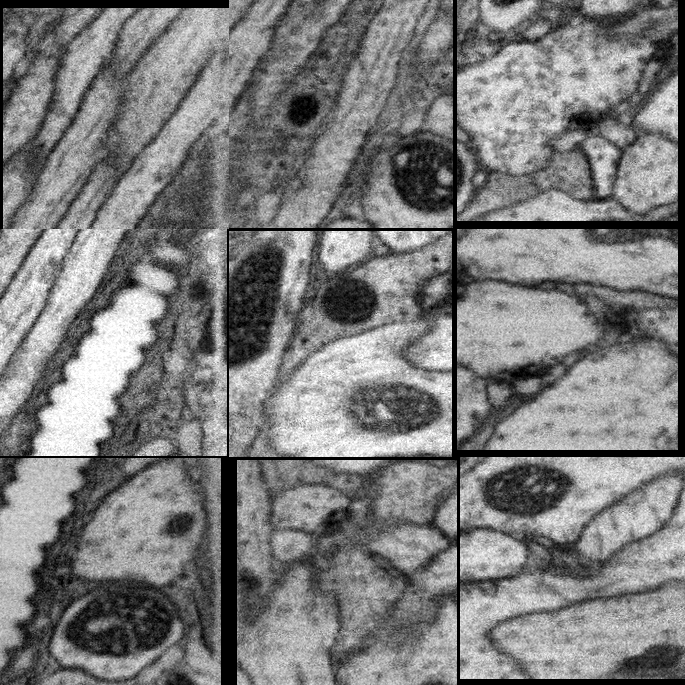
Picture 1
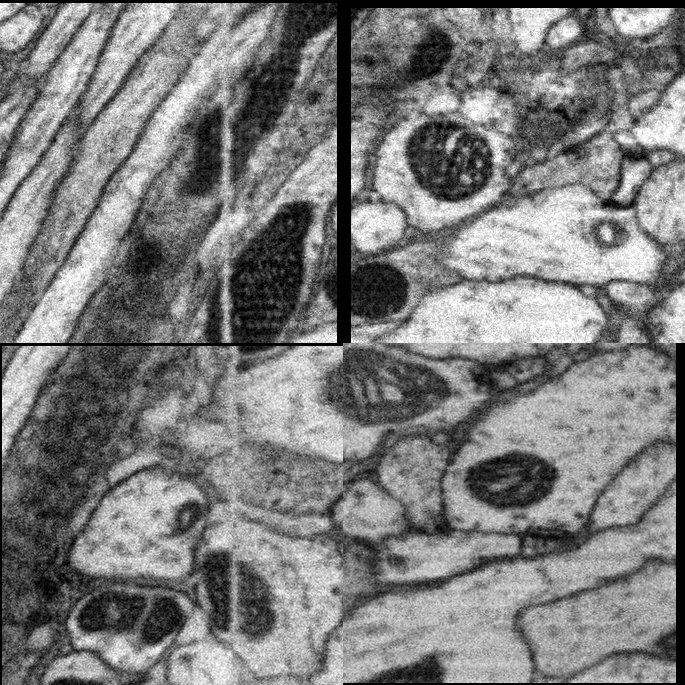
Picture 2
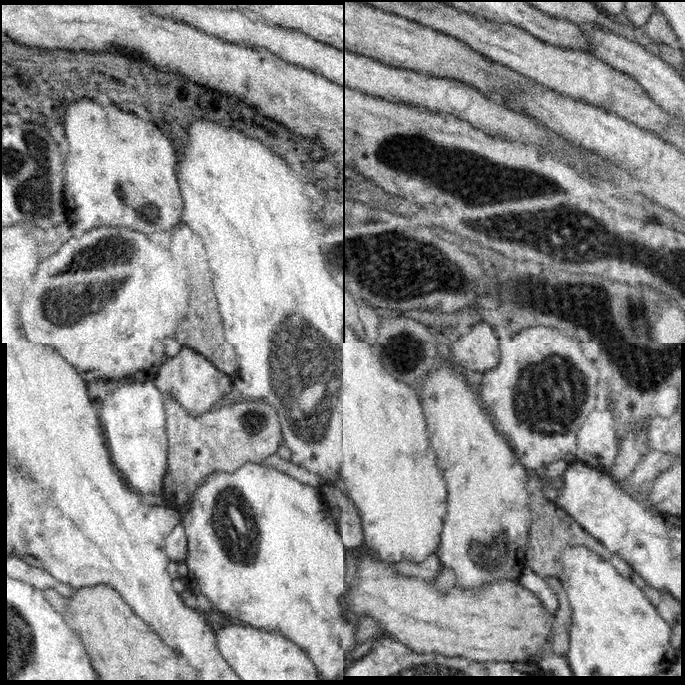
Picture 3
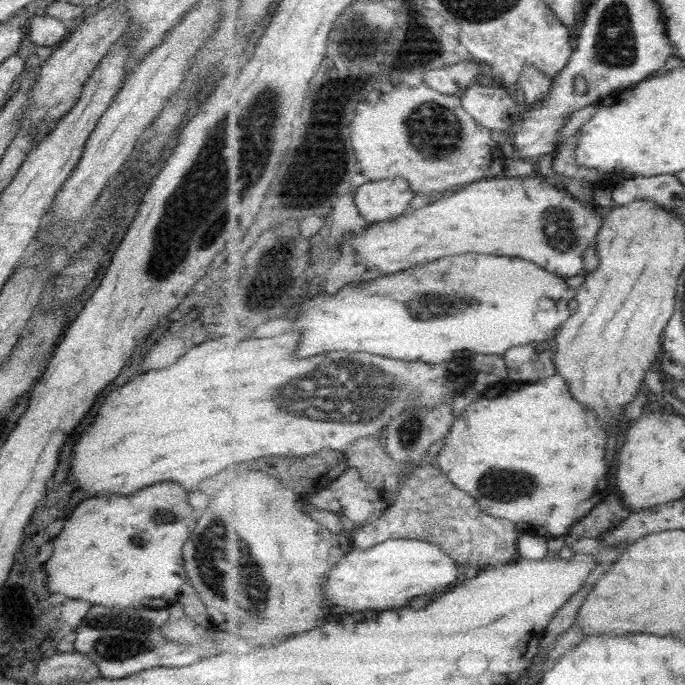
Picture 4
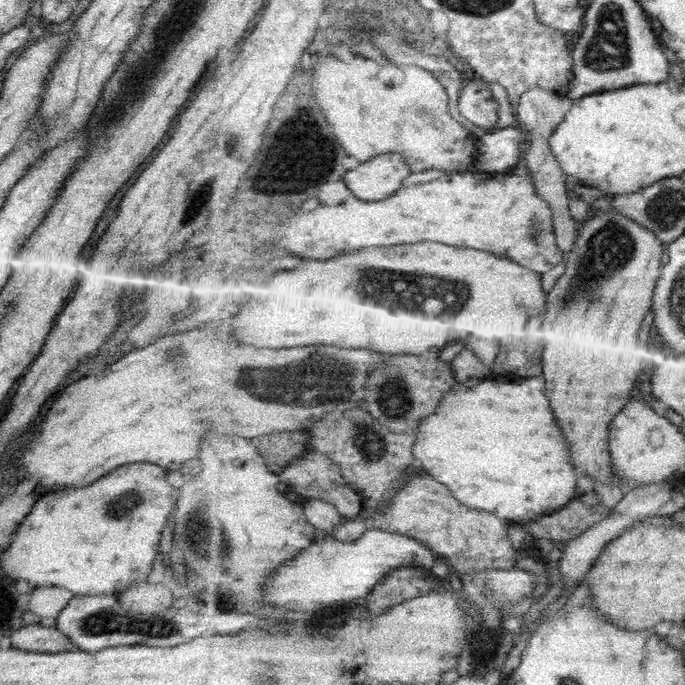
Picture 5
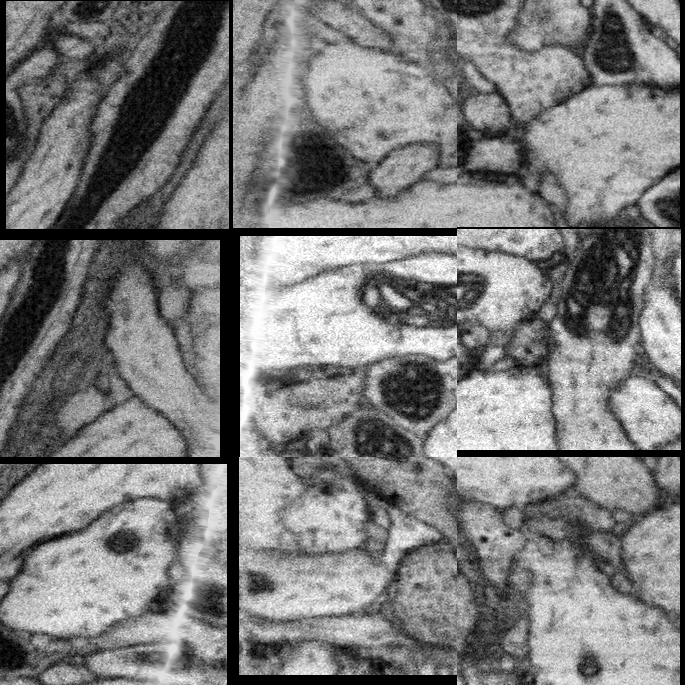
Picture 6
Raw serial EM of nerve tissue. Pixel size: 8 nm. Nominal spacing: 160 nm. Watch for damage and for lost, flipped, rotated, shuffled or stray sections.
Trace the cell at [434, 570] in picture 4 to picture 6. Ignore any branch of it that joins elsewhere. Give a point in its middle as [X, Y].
[333, 585]

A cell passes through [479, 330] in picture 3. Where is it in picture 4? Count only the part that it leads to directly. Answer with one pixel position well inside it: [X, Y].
[382, 200]

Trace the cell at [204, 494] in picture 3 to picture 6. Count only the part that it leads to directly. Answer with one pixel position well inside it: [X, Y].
[494, 435]

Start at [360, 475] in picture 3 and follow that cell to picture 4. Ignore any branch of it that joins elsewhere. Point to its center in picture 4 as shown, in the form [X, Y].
[490, 304]

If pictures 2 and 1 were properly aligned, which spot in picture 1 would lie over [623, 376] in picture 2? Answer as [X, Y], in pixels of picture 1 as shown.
[614, 383]

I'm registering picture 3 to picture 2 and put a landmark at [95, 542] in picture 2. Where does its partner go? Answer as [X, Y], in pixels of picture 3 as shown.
[112, 132]

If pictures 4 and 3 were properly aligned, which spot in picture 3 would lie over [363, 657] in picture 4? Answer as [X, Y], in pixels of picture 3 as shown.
[41, 406]

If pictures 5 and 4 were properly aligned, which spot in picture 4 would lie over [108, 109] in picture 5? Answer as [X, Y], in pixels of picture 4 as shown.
[117, 134]

